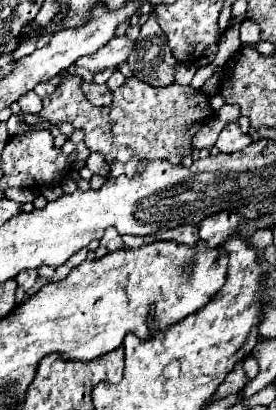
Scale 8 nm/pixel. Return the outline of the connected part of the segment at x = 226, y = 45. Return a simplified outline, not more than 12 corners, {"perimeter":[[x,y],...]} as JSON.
{"perimeter":[[231,19],[225,35],[219,41],[219,67],[233,57],[241,47],[239,25],[241,19]]}

